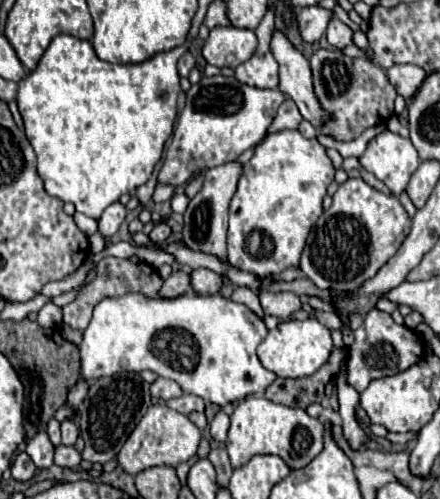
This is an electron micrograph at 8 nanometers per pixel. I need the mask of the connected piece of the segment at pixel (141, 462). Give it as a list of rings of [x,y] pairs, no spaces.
[[[153,404],[123,444],[121,452],[117,454],[117,462],[131,476],[137,476],[153,466],[177,466],[179,462],[187,462],[197,452],[199,440],[201,432],[187,416],[171,410],[165,404]]]

